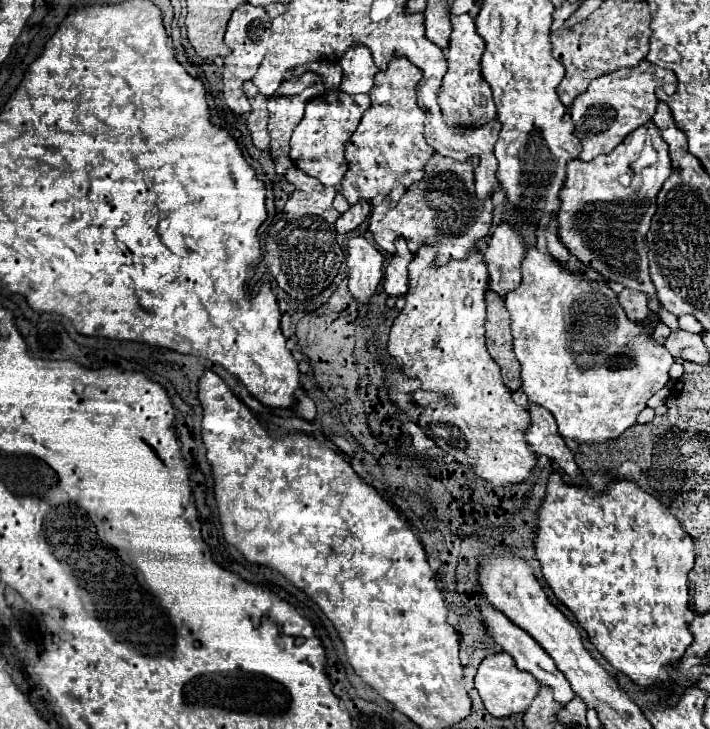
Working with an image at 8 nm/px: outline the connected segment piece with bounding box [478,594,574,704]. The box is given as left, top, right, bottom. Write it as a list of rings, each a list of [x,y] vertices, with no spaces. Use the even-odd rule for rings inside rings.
[[[480,594],[478,600],[480,600],[480,614],[482,614],[482,620],[484,620],[484,626],[486,626],[486,632],[490,634],[490,638],[492,638],[504,652],[508,652],[508,654],[514,658],[514,662],[516,662],[516,666],[518,666],[520,670],[530,672],[540,684],[552,686],[552,688],[554,688],[554,698],[556,698],[558,702],[562,702],[562,704],[570,702],[570,700],[574,698],[574,692],[572,692],[566,676],[562,676],[562,672],[558,672],[558,668],[556,668],[554,660],[548,656],[548,652],[546,652],[532,636],[528,636],[526,630],[514,626],[508,616],[504,616],[504,614],[498,612],[498,610],[494,610],[494,606],[486,600],[484,594]]]

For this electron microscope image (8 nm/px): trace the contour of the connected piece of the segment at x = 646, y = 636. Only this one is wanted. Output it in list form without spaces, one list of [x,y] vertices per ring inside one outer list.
[[[552,472],[546,496],[536,512],[534,534],[536,556],[548,586],[572,610],[598,652],[640,686],[666,684],[670,676],[664,666],[678,662],[694,640],[684,618],[690,608],[688,572],[694,568],[694,544],[678,524],[678,518],[664,504],[658,504],[658,498],[630,480],[622,478],[608,484],[606,492],[592,492],[566,484],[560,472]]]

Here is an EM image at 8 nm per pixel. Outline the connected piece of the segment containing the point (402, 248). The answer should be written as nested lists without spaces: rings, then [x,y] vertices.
[[[402,236],[396,238],[396,254],[386,268],[386,282],[384,282],[384,290],[388,296],[406,294],[406,268],[412,258],[414,256],[408,252],[408,246],[402,240]]]

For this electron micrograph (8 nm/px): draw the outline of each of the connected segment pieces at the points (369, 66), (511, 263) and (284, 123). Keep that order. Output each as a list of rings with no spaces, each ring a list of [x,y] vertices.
[[[354,44],[354,48],[348,48],[340,56],[338,64],[342,68],[340,90],[344,90],[348,94],[370,92],[374,74],[378,72],[378,68],[374,68],[374,60],[370,56],[370,50],[366,50],[366,46]]]
[[[500,222],[490,236],[486,248],[486,262],[490,274],[490,288],[500,296],[506,296],[522,280],[522,260],[526,256],[524,240],[512,222]]]
[[[270,96],[268,98],[268,132],[270,132],[270,150],[272,156],[288,156],[288,142],[292,136],[294,126],[304,116],[304,106],[308,98],[296,96]]]

